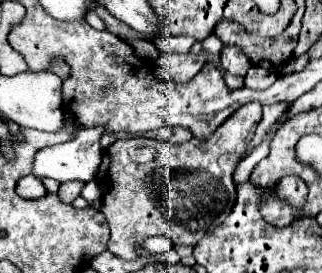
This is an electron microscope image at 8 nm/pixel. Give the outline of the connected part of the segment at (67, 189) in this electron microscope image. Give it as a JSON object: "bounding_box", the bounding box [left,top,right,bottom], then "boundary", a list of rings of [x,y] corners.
{"bounding_box":[58,180,84,202],"boundary":[[[72,180],[72,182],[66,182],[66,184],[60,186],[58,196],[64,198],[66,202],[72,202],[76,196],[80,196],[82,188],[84,188],[84,182],[80,182],[80,180]]]}

